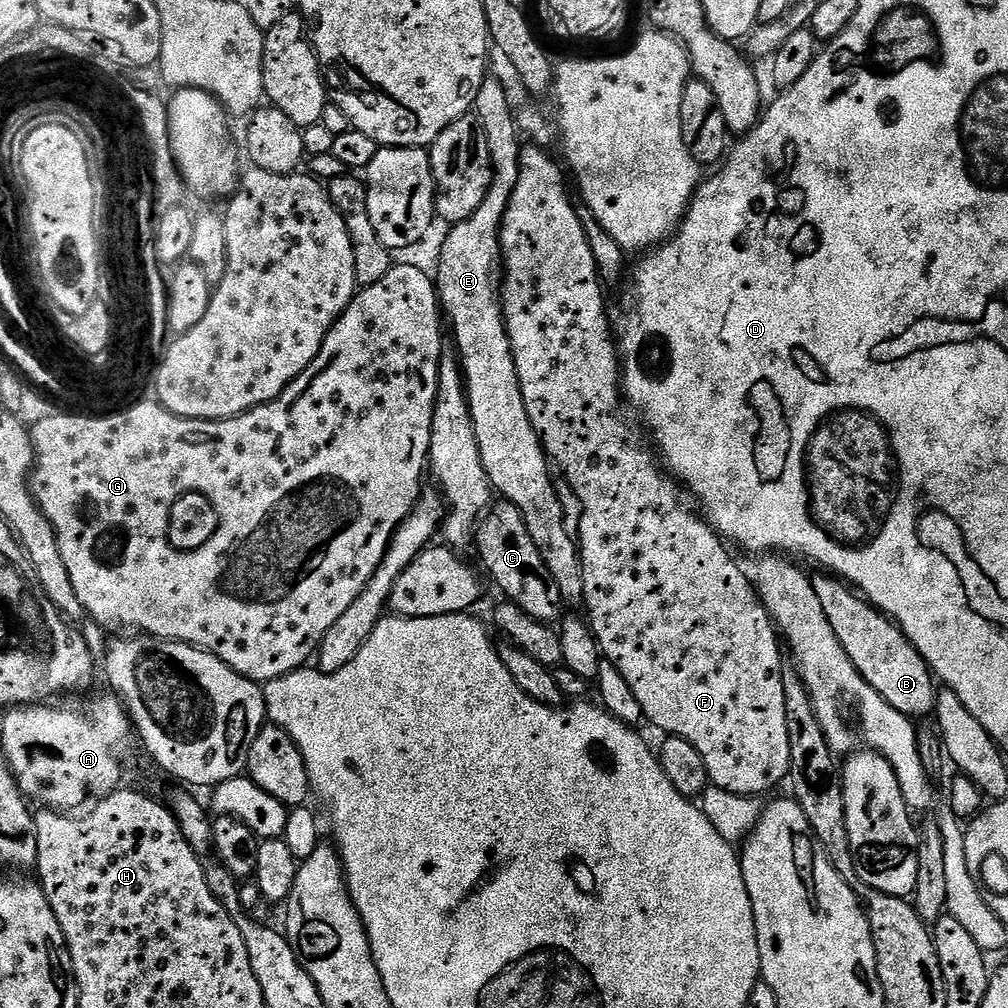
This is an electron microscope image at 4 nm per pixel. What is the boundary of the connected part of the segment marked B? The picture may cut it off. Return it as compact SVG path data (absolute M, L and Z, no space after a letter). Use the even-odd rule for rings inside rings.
M831 574L819 575L812 576L814 594L818 594L818 602L822 602L822 610L826 610L826 618L830 626L834 626L834 634L838 634L842 648L850 654L858 674L862 674L868 685L878 690L878 694L903 716L931 717L936 710L938 681L910 638L906 638L904 631L890 617L864 599L851 584Z

